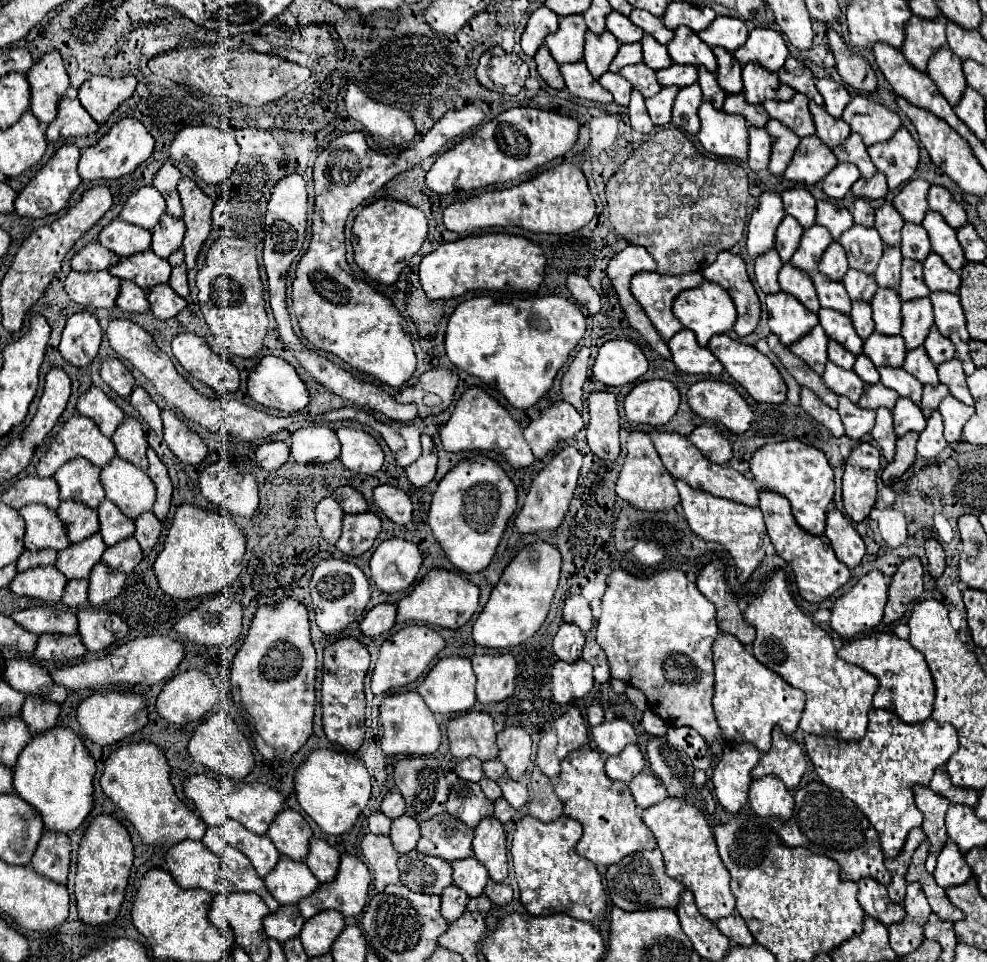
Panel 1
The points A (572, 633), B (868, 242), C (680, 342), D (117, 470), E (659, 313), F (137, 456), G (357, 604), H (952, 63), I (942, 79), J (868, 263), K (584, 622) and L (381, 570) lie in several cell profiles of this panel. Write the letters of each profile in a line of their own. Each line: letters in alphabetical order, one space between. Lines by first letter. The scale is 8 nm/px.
A
B J
C
D
E
F
G
H I
K
L

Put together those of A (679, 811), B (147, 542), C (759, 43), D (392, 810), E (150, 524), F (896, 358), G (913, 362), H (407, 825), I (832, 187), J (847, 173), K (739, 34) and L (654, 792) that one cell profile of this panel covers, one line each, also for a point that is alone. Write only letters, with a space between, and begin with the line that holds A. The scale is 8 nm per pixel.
A
B E
C
D
F
G
H
I J
K
L

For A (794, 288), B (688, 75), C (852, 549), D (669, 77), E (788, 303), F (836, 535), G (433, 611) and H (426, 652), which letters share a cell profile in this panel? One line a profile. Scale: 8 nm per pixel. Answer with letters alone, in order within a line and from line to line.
A
B D
C F
E
G
H

